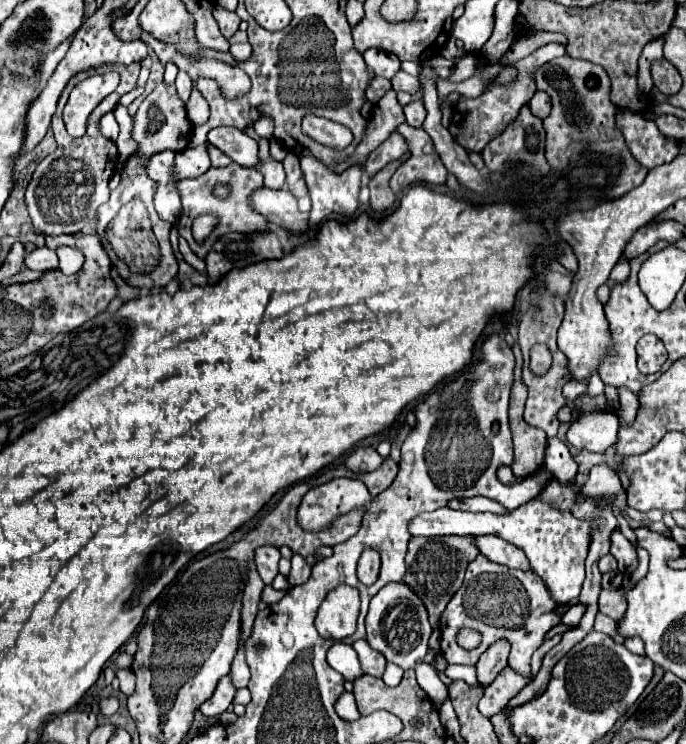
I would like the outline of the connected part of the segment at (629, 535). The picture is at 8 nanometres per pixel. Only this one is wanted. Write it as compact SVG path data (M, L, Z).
M600 464L594 466L590 472L588 482L582 486L582 494L586 498L600 498L600 500L608 500L612 498L612 510L617 518L619 528L622 534L634 545L637 546L637 539L634 530L628 525L621 515L622 510L626 510L626 492L620 484L618 472L608 466L608 464Z

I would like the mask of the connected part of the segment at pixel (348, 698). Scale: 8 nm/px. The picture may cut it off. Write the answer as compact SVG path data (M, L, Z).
M350 692L340 694L340 698L336 700L334 708L336 708L336 714L338 714L340 718L344 718L344 720L358 720L358 718L360 718L360 714L358 714L358 710L356 710L354 696L352 696Z

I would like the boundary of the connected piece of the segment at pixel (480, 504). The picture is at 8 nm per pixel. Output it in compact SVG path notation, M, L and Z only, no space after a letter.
M475 496L468 498L468 500L452 500L452 502L448 502L448 506L454 508L454 510L493 512L500 515L509 514L511 512L504 510L502 505L496 504L496 502L492 502L492 500L488 500L488 498L484 496Z

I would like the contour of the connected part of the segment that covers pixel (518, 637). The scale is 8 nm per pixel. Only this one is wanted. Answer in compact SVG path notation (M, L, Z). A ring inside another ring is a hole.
M476 556L476 560L472 560L466 568L464 584L452 596L440 618L442 656L448 660L448 664L474 666L480 654L490 648L490 644L494 644L496 640L508 640L510 642L508 666L520 676L532 676L530 658L534 650L540 648L540 644L544 642L546 632L560 624L562 616L554 612L560 606L562 604L556 604L556 600L548 596L548 588L534 572L512 570L508 566L494 564L484 556ZM464 626L474 628L482 634L482 644L476 650L466 652L456 644L456 634Z

